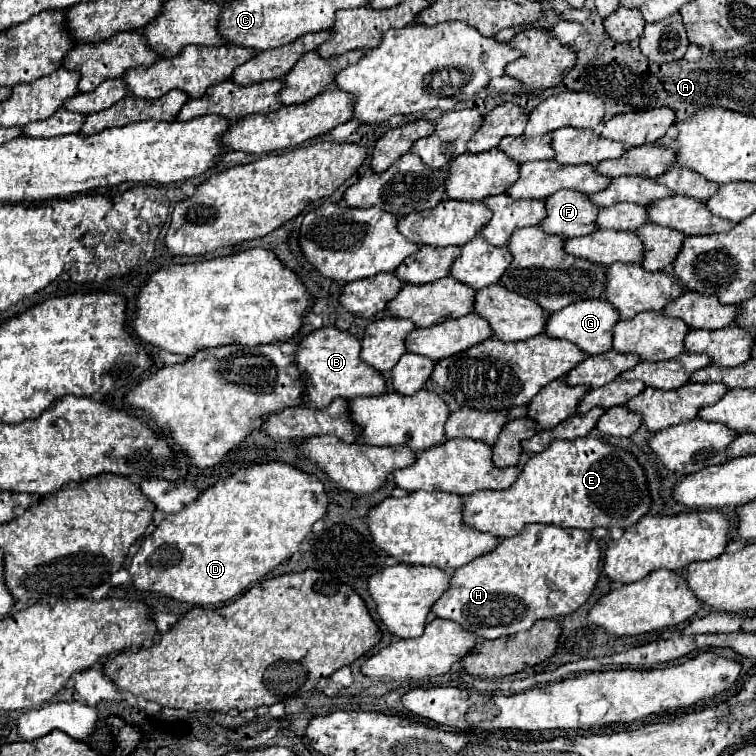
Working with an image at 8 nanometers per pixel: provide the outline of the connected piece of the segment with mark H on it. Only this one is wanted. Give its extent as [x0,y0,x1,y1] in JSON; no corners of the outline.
[433,525,599,639]

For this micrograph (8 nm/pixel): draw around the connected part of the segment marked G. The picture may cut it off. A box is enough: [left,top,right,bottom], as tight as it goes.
[547,299,621,355]

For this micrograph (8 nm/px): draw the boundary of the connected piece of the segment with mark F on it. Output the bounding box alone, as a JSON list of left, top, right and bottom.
[543,191,601,237]

